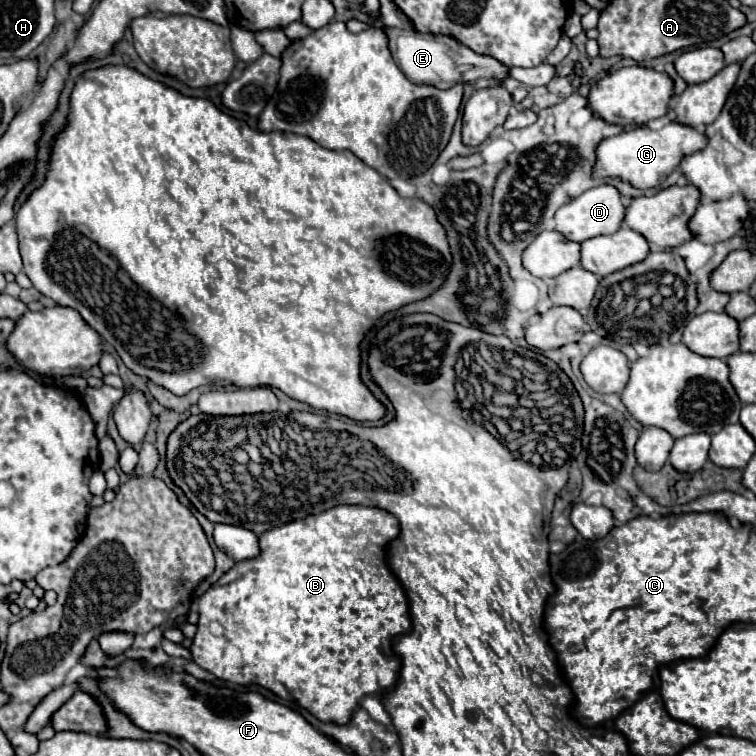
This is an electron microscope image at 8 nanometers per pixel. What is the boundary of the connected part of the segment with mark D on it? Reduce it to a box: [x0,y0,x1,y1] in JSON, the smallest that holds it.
[555,185,625,243]

